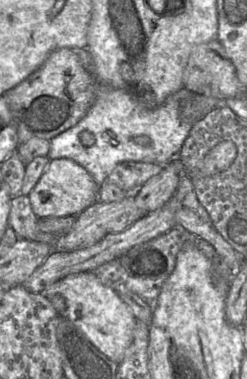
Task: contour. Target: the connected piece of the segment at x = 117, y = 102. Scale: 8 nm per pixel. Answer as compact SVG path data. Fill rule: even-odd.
M99 84L95 101L86 115L76 125L50 140L47 156L50 160L68 158L75 161L84 167L99 187L101 187L101 184L106 180L114 167L121 162L133 161L166 165L174 158L177 158L193 125L215 108L226 106L224 100L197 94L182 88L170 95L157 108L149 109L138 101L131 92ZM83 131L89 131L94 135L95 142L92 146L86 147L82 144L80 134Z

